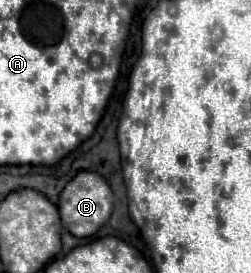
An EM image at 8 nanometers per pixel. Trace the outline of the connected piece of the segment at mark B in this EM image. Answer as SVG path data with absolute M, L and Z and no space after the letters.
M80 170L62 190L60 194L60 202L58 202L58 210L62 216L62 224L66 230L70 230L70 234L78 236L78 238L86 238L92 236L108 218L112 212L112 190L108 186L108 182L96 174L96 172L86 172Z

